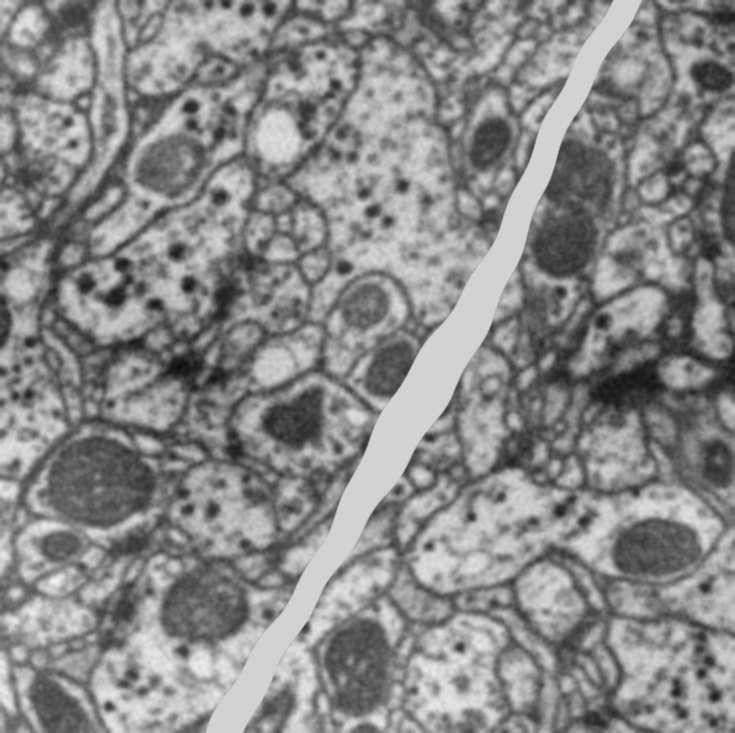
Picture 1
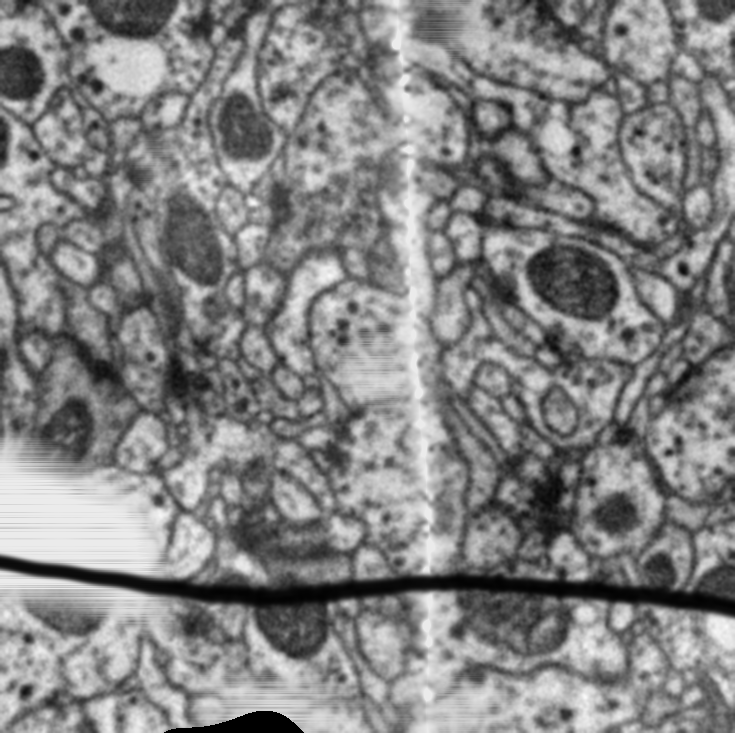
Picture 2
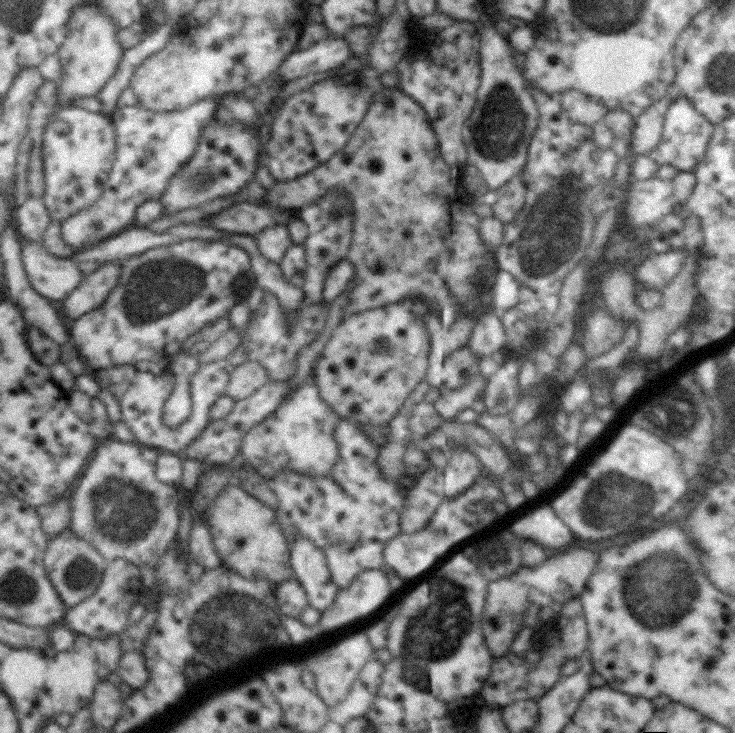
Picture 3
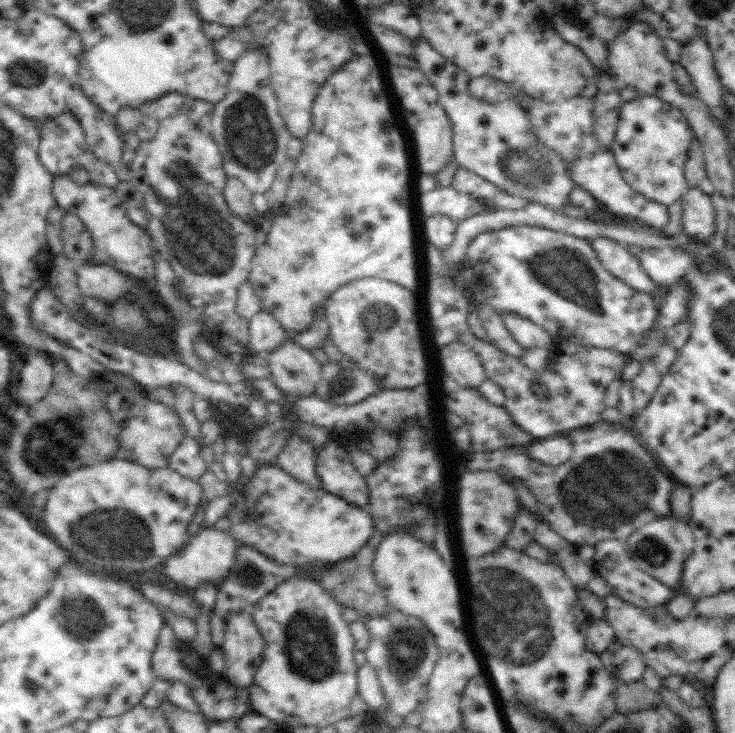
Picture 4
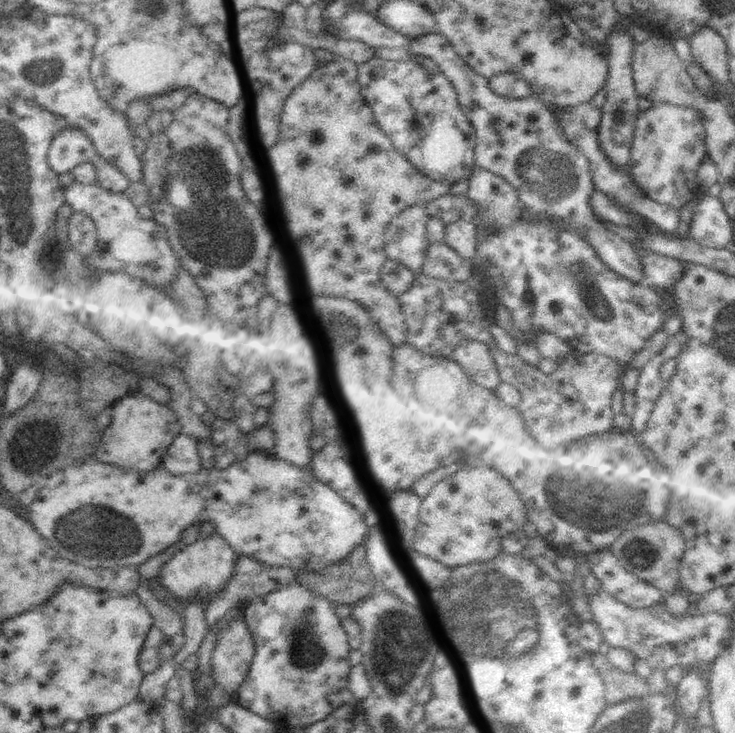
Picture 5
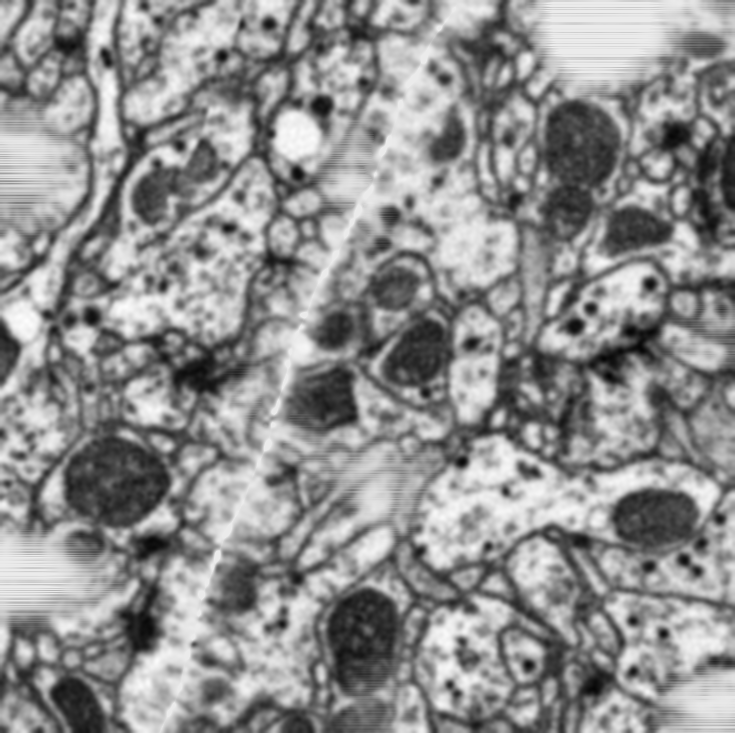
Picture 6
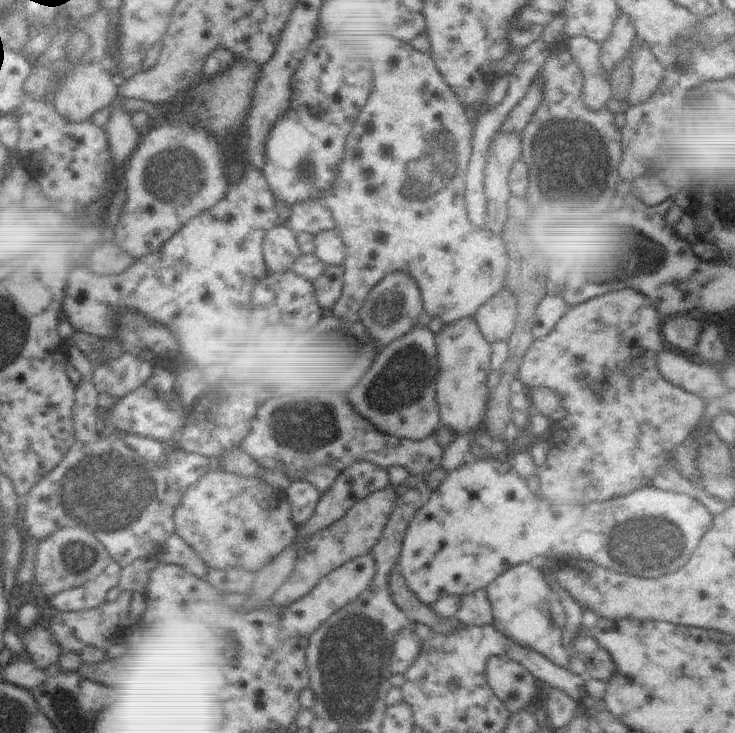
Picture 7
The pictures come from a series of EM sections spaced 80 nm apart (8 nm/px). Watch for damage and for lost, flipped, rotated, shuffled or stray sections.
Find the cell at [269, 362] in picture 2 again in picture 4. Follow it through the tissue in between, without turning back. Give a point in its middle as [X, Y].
[265, 335]

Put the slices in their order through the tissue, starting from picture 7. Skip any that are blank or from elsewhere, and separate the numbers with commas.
7, 6, 1, 5, 4, 3, 2

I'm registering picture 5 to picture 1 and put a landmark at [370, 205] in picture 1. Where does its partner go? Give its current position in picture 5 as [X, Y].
[337, 223]

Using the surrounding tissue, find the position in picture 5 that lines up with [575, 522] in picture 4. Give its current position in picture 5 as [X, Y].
[565, 522]

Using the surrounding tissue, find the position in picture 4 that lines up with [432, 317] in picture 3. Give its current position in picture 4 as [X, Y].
[325, 289]

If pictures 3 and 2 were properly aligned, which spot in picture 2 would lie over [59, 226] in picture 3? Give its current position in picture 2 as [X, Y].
[676, 221]

